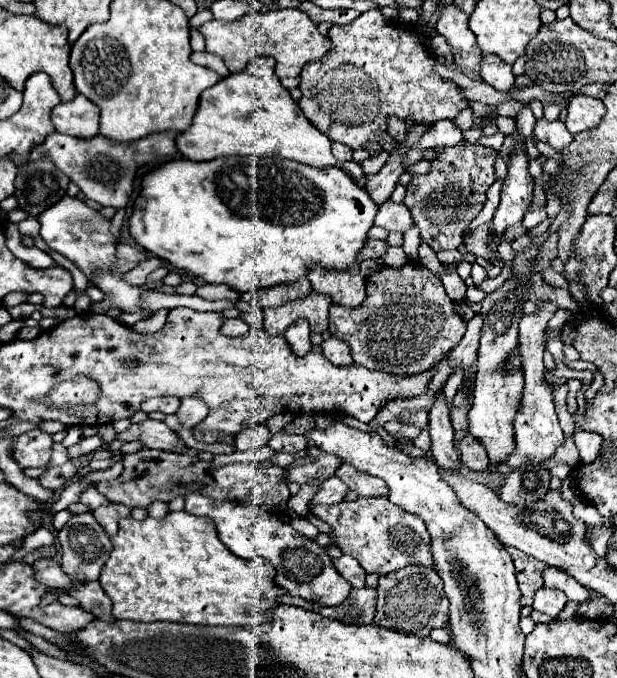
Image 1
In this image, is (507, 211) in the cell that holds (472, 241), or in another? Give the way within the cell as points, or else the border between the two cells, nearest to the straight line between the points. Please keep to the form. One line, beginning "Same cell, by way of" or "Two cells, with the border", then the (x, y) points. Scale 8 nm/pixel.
Two cells, with the border (488, 260), (490, 259), (491, 255), (491, 251), (488, 249), (487, 246), (488, 237), (491, 233), (491, 223)

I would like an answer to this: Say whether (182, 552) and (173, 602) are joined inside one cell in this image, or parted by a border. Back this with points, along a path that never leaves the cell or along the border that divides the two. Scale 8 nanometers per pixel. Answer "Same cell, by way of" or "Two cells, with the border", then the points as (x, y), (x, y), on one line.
Same cell, by way of (166, 576)

